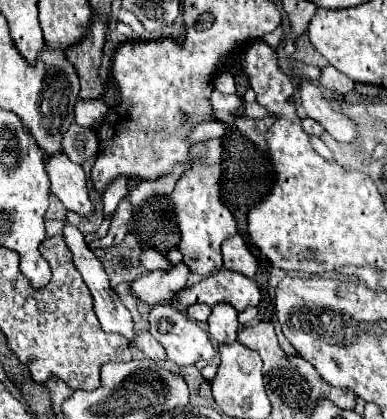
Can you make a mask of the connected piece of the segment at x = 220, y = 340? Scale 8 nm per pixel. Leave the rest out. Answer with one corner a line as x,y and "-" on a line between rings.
215,304
209,316
209,334
217,344
231,344
237,340
239,320
231,304

